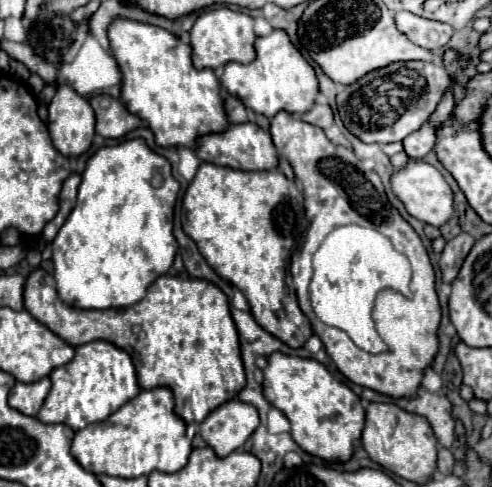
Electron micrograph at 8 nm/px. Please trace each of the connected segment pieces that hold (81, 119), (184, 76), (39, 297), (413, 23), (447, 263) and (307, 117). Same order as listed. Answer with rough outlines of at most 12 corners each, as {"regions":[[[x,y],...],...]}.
{"regions":[[[71,86],[49,104],[49,134],[65,156],[91,146],[95,114]],[[117,18],[121,98],[157,146],[231,126],[215,72],[157,26]],[[43,268],[25,310],[71,346],[125,348],[141,388],[201,422],[245,386],[227,296],[159,276],[127,308],[61,302]],[[397,12],[403,34],[429,50],[443,48],[455,32],[449,24]],[[459,234],[439,258],[443,282],[453,282],[475,240]],[[315,104],[301,120],[327,130],[333,124],[329,104]]]}

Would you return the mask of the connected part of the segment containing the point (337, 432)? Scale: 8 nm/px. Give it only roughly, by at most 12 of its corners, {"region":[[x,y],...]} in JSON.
{"region":[[273,354],[263,394],[301,450],[351,460],[359,396],[321,362]]}

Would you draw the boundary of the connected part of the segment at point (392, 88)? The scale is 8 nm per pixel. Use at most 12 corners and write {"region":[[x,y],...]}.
{"region":[[393,62],[337,108],[363,142],[419,130],[453,80],[433,62]]}

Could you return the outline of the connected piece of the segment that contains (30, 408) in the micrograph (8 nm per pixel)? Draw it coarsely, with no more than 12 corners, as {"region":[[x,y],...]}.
{"region":[[49,378],[17,382],[9,406],[35,416],[51,390]]}

